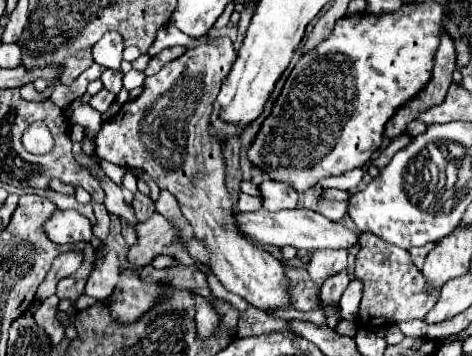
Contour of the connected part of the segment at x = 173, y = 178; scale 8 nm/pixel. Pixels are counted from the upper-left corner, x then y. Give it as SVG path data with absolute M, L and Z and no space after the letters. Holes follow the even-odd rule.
M216 37L204 45L198 45L194 49L186 49L186 53L168 65L164 65L156 75L146 77L142 85L142 95L126 101L122 109L108 121L102 123L98 135L96 135L96 155L108 163L120 165L124 169L144 169L154 183L160 189L170 191L184 217L192 223L194 233L200 241L206 243L206 247L212 253L212 273L218 277L218 281L232 293L242 295L250 305L258 309L268 307L286 307L292 305L288 281L284 277L284 269L276 257L272 257L268 251L262 251L260 245L252 243L244 233L238 231L234 225L234 209L230 193L224 185L224 157L222 157L222 143L210 137L210 109L220 93L220 85L230 71L234 63L236 51L232 47L230 37ZM210 155L210 175L200 175L202 167L206 165Z

